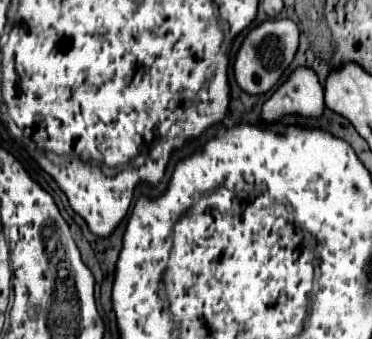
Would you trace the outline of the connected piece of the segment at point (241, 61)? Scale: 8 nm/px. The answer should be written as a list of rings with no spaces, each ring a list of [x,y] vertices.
[[[268,20],[254,28],[244,40],[234,62],[234,74],[240,88],[252,96],[266,94],[268,90],[272,90],[282,80],[282,76],[286,78],[290,74],[294,56],[298,52],[298,44],[300,30],[292,20]]]

